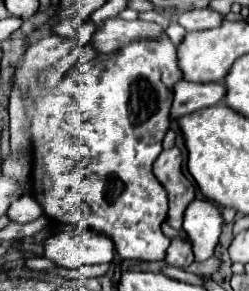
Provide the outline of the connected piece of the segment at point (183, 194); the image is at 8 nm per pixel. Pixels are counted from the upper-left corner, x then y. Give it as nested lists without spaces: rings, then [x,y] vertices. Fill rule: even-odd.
[[[178,147],[160,153],[154,163],[154,175],[164,185],[170,201],[167,222],[176,229],[182,229],[184,209],[194,199],[194,185],[182,173],[182,157]]]

